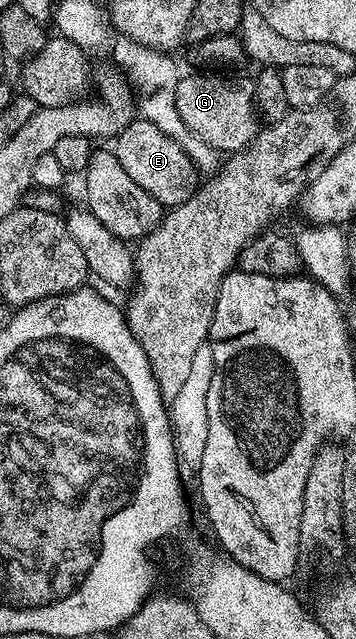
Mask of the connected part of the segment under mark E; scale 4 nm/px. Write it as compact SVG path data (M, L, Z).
M136 118L129 126L125 126L125 130L121 130L121 134L114 137L113 151L125 174L129 174L129 178L133 178L133 182L137 182L137 186L141 186L141 190L145 190L145 194L149 194L157 203L162 204L164 209L176 208L181 202L188 200L201 183L201 173L195 169L189 154L185 154L185 150L181 150L181 146L177 146L177 142L169 138L169 134L157 130L157 126L153 126L153 122L148 120Z

